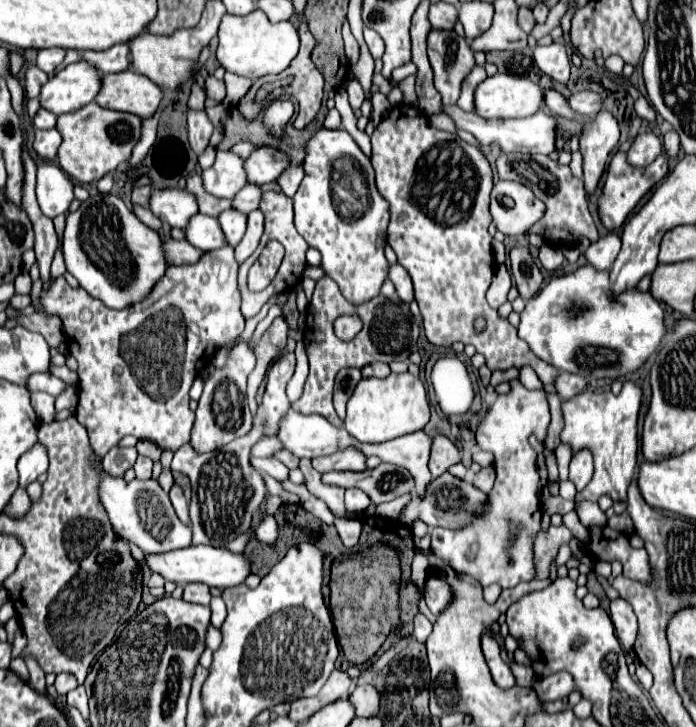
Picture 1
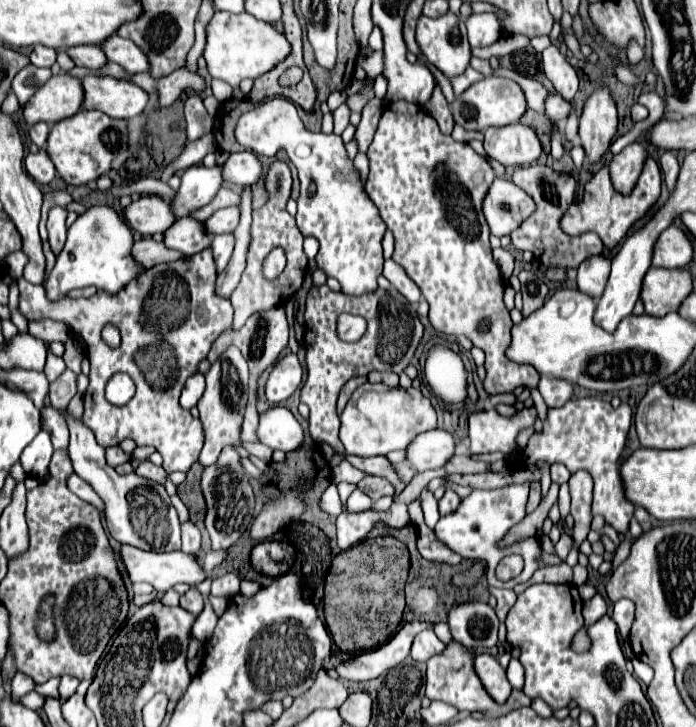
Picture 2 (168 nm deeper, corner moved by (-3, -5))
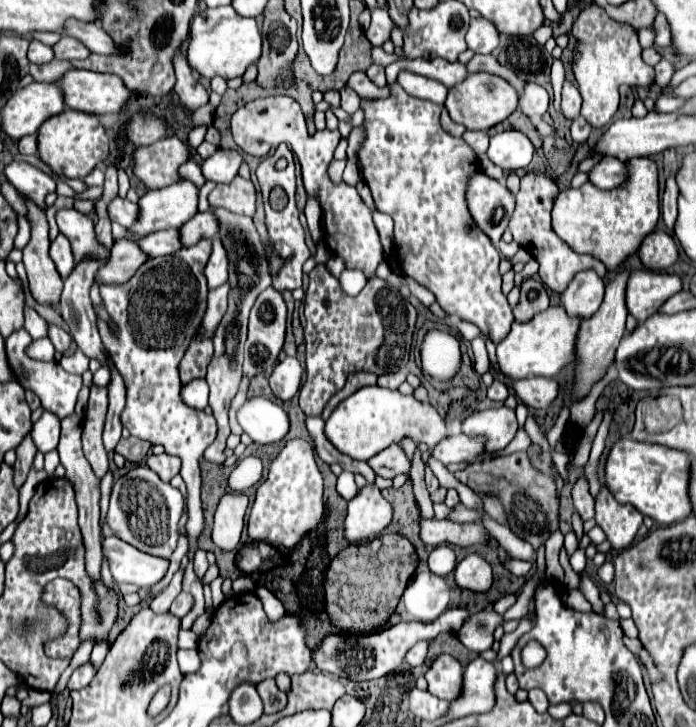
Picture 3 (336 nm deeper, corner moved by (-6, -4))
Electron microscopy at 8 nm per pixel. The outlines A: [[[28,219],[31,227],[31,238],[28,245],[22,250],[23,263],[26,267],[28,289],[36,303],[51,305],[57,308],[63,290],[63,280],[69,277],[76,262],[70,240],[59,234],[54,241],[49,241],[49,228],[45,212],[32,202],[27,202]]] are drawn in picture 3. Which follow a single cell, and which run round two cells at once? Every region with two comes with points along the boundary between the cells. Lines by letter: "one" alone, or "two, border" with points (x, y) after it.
A: two, border (51, 241), (48, 246), (48, 254), (62, 280)

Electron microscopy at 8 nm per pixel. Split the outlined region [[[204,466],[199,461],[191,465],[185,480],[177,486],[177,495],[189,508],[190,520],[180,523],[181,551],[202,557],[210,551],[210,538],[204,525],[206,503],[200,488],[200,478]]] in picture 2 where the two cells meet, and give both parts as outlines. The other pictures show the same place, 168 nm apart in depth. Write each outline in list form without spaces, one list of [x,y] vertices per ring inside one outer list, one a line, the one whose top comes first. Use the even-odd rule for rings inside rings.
[[[199,461],[191,465],[187,471],[185,480],[177,486],[177,495],[183,500],[183,504],[189,508],[190,520],[197,525],[202,533],[202,553],[210,551],[210,538],[204,525],[204,516],[206,516],[206,503],[200,488],[200,478],[204,466]]]
[[[192,520],[181,522],[180,532],[182,541],[181,551],[201,558],[203,555],[202,533],[200,533],[199,529],[197,529],[197,525],[195,525]]]

